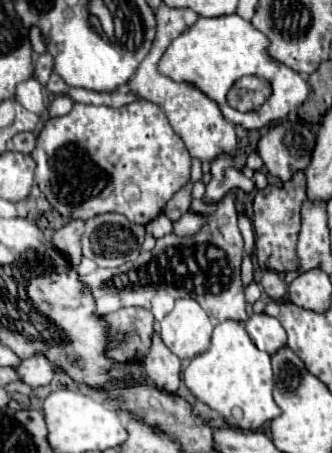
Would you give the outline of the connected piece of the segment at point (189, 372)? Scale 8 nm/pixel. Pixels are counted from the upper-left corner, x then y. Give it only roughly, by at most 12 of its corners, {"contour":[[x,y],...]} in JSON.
{"contour":[[245,321],[213,326],[209,350],[183,358],[191,394],[229,426],[281,414],[271,358]]}

